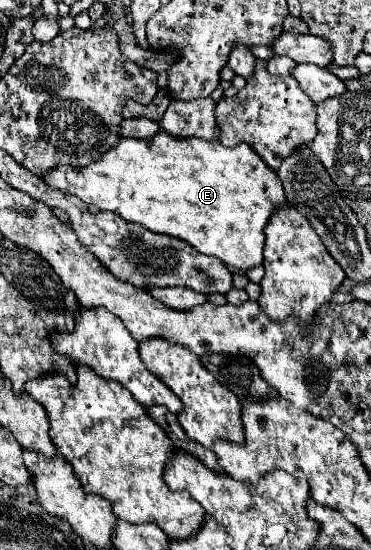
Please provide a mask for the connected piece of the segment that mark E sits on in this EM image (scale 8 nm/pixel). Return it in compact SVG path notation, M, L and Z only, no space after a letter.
M158 131L150 141L122 137L120 143L104 153L100 161L84 169L74 169L70 165L56 167L44 177L44 181L50 187L80 197L86 205L96 205L100 211L114 211L128 221L154 229L156 233L180 237L200 253L218 257L226 265L242 271L264 263L264 227L276 209L288 207L282 181L278 181L276 171L270 169L258 153L250 149L250 145L240 143L230 149L218 141L202 141L198 137L176 139L166 131Z

